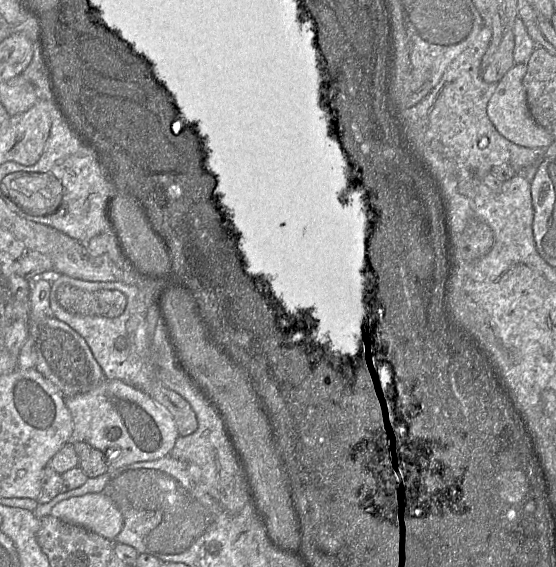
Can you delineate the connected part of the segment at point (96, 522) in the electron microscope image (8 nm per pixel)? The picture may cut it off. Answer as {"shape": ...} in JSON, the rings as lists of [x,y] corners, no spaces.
{"shape":[[[88,493],[57,503],[51,515],[82,526],[108,540],[114,541],[123,528],[123,516],[104,493]]]}

